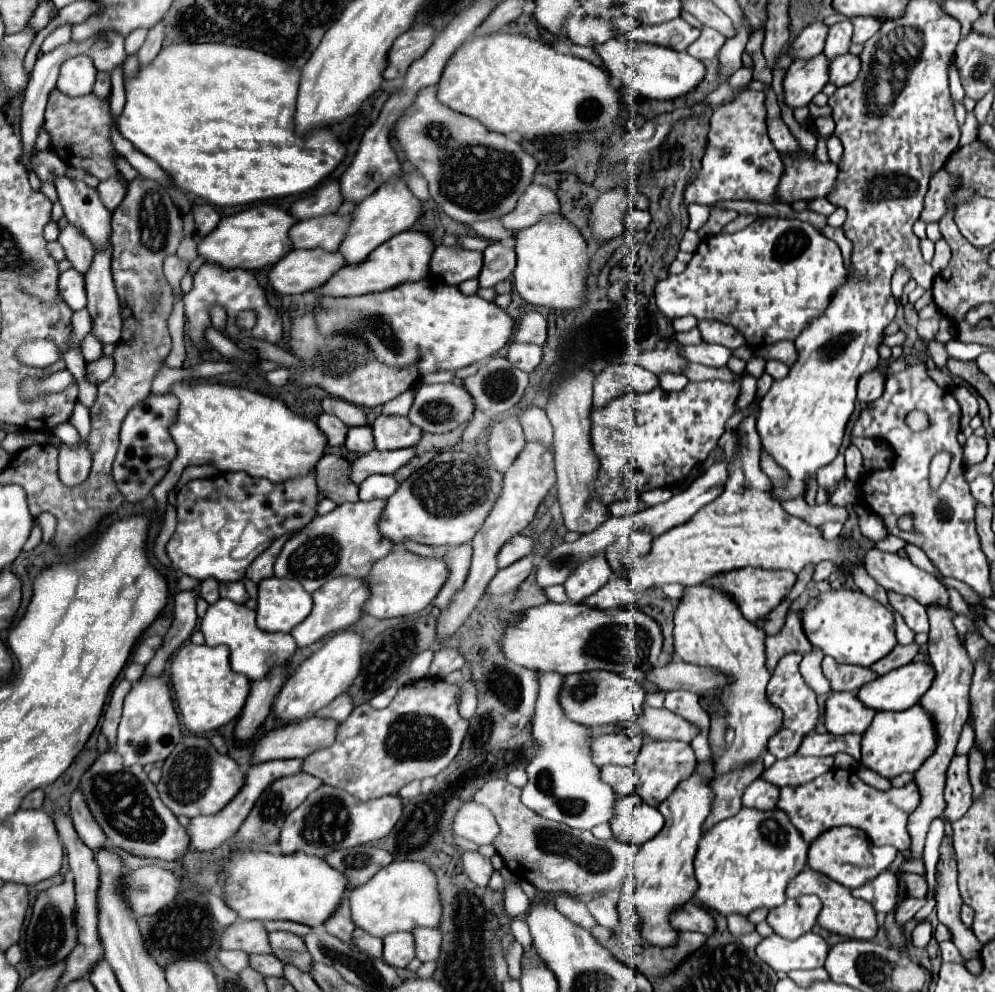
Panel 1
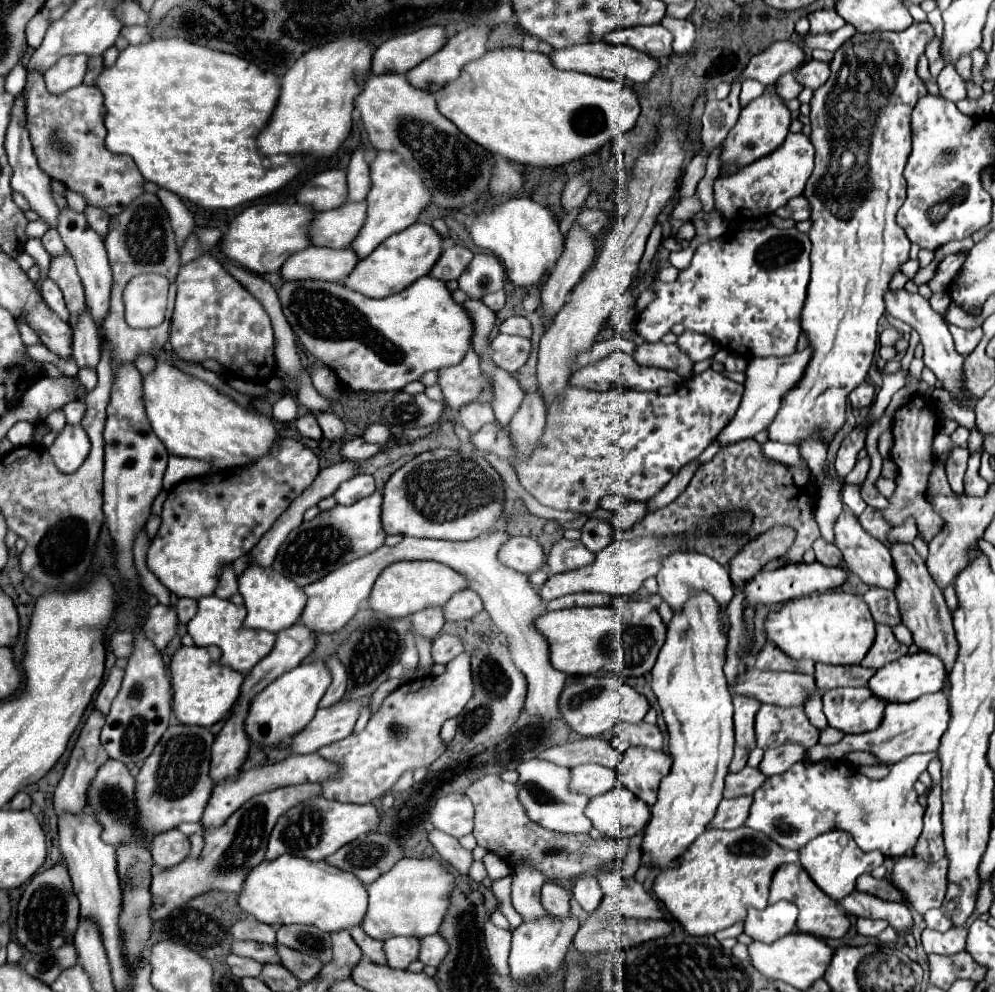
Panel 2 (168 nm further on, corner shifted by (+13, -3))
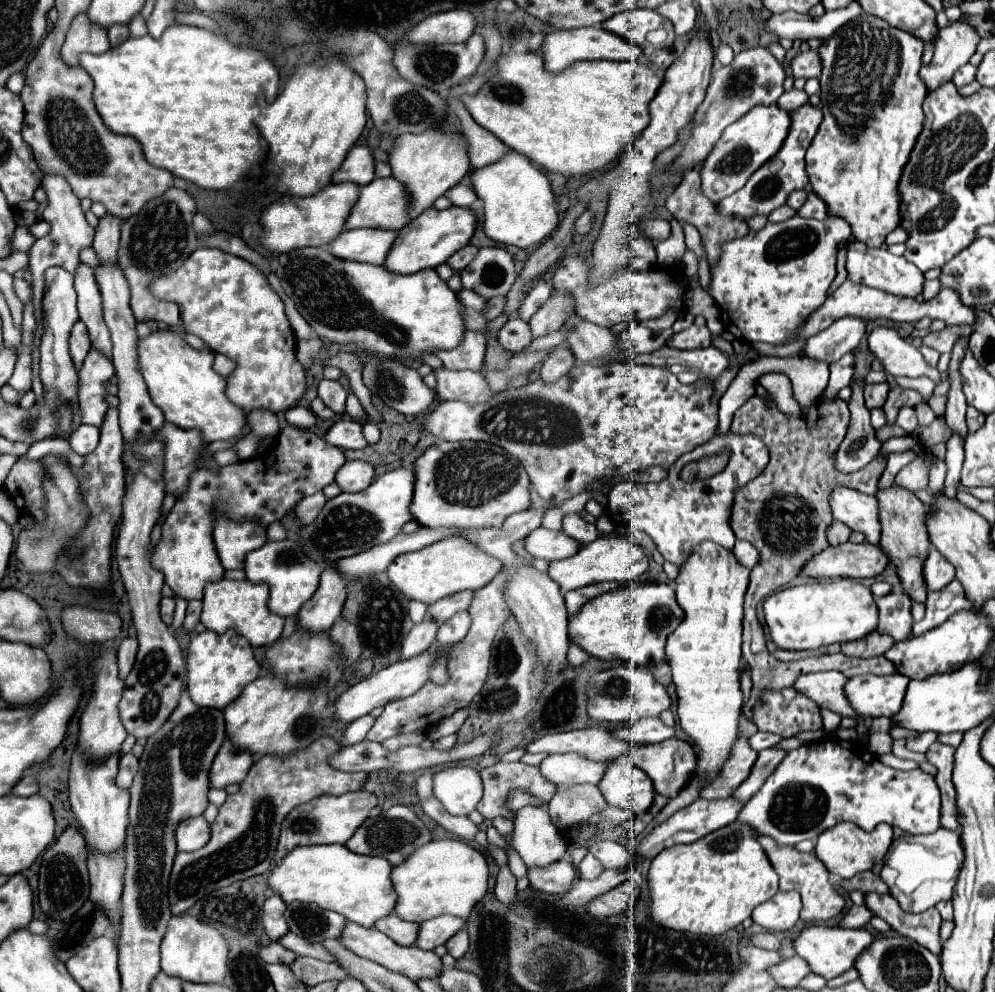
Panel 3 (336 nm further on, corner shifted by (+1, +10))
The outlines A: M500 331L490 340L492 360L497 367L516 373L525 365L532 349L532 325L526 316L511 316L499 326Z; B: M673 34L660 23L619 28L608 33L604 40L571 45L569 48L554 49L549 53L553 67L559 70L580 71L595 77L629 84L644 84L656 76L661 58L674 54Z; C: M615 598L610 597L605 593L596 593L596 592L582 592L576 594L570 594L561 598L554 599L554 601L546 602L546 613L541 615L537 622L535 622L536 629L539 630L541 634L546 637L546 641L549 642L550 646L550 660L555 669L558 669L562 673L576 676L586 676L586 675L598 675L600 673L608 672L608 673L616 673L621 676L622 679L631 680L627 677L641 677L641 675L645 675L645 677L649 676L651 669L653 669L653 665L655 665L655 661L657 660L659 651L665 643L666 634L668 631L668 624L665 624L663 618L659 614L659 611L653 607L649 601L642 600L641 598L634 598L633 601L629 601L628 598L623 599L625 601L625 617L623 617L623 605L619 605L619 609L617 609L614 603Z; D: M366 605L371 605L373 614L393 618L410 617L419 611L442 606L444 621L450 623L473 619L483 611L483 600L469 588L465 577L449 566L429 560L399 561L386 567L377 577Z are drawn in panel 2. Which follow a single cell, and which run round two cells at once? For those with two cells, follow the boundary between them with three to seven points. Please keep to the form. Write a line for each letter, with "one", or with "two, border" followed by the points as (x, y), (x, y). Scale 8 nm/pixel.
A: two, border (500, 333), (517, 334), (529, 339)
B: two, border (604, 40), (636, 48), (657, 60)
C: two, border (613, 603), (603, 606), (573, 606), (546, 610)
D: two, border (468, 588), (454, 593), (441, 605)

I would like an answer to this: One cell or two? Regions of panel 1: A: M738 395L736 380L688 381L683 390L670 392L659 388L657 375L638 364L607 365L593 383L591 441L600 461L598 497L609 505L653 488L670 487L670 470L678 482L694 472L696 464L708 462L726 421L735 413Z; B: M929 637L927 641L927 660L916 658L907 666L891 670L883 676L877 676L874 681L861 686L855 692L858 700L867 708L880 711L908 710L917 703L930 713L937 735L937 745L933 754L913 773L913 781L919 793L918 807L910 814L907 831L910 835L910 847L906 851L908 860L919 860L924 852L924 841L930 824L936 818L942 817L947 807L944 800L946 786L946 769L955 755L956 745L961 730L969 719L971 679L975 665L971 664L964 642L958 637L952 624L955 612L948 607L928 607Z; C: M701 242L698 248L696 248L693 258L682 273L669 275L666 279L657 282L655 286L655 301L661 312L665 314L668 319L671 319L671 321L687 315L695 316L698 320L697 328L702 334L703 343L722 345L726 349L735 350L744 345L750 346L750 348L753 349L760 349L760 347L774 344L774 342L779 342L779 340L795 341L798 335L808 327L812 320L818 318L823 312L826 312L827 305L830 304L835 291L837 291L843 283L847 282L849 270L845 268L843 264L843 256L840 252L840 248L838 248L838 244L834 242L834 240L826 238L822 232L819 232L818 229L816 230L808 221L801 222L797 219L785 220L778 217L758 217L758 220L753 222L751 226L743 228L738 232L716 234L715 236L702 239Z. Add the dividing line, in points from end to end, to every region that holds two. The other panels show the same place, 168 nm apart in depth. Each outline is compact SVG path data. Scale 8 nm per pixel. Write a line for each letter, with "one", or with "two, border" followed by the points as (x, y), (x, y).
A: two, border (657, 387), (644, 392), (622, 394), (605, 405), (593, 409)
B: two, border (927, 659), (934, 674), (929, 688), (919, 698), (919, 702)
C: two, border (698, 321), (722, 320), (727, 324), (731, 324), (742, 335), (746, 344)

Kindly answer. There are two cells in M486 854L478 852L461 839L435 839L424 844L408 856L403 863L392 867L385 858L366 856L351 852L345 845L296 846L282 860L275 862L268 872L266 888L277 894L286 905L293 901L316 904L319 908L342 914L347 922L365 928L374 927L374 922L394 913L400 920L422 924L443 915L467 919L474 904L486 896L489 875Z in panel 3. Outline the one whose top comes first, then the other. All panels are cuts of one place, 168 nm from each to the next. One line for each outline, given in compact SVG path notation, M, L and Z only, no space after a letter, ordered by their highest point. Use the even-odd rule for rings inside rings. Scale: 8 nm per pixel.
M435 839L424 844L408 856L403 863L392 867L390 879L393 890L397 895L392 913L397 915L400 920L410 923L422 924L425 920L431 920L443 915L457 916L467 919L474 904L478 904L486 896L488 889L487 881L489 875L486 854L478 852L461 839Z
M345 845L296 846L282 860L275 862L268 872L266 888L277 894L286 905L293 901L316 904L319 908L342 914L347 922L354 922L365 928L374 927L374 922L392 914L397 895L392 887L390 874L392 865L385 858L366 856L351 852Z

